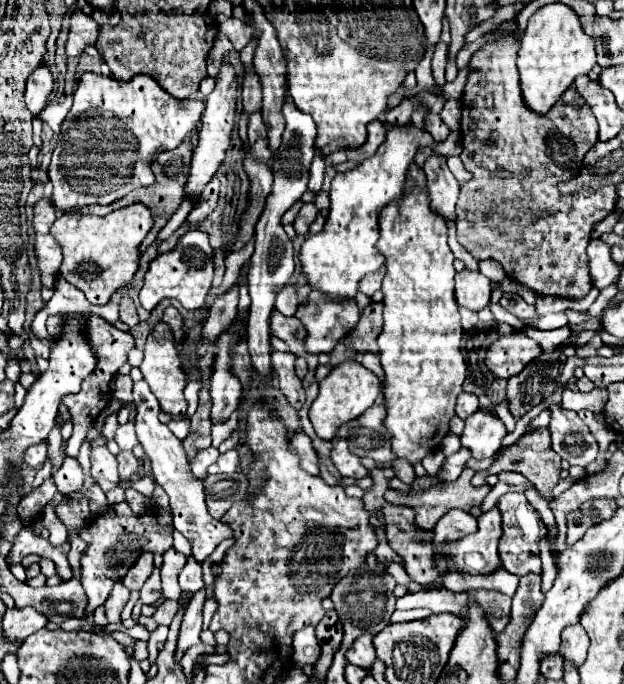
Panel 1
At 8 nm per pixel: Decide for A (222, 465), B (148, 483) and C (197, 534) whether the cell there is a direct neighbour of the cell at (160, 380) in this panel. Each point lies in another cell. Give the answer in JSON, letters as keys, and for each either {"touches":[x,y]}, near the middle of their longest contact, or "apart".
{"A":"apart","B":"apart","C":{"touches":[153,394]}}

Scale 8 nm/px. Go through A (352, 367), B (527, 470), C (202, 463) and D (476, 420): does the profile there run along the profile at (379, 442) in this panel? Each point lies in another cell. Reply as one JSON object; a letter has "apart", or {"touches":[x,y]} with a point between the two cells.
{"A":{"touches":[356,418]},"B":"apart","C":"apart","D":"apart"}

